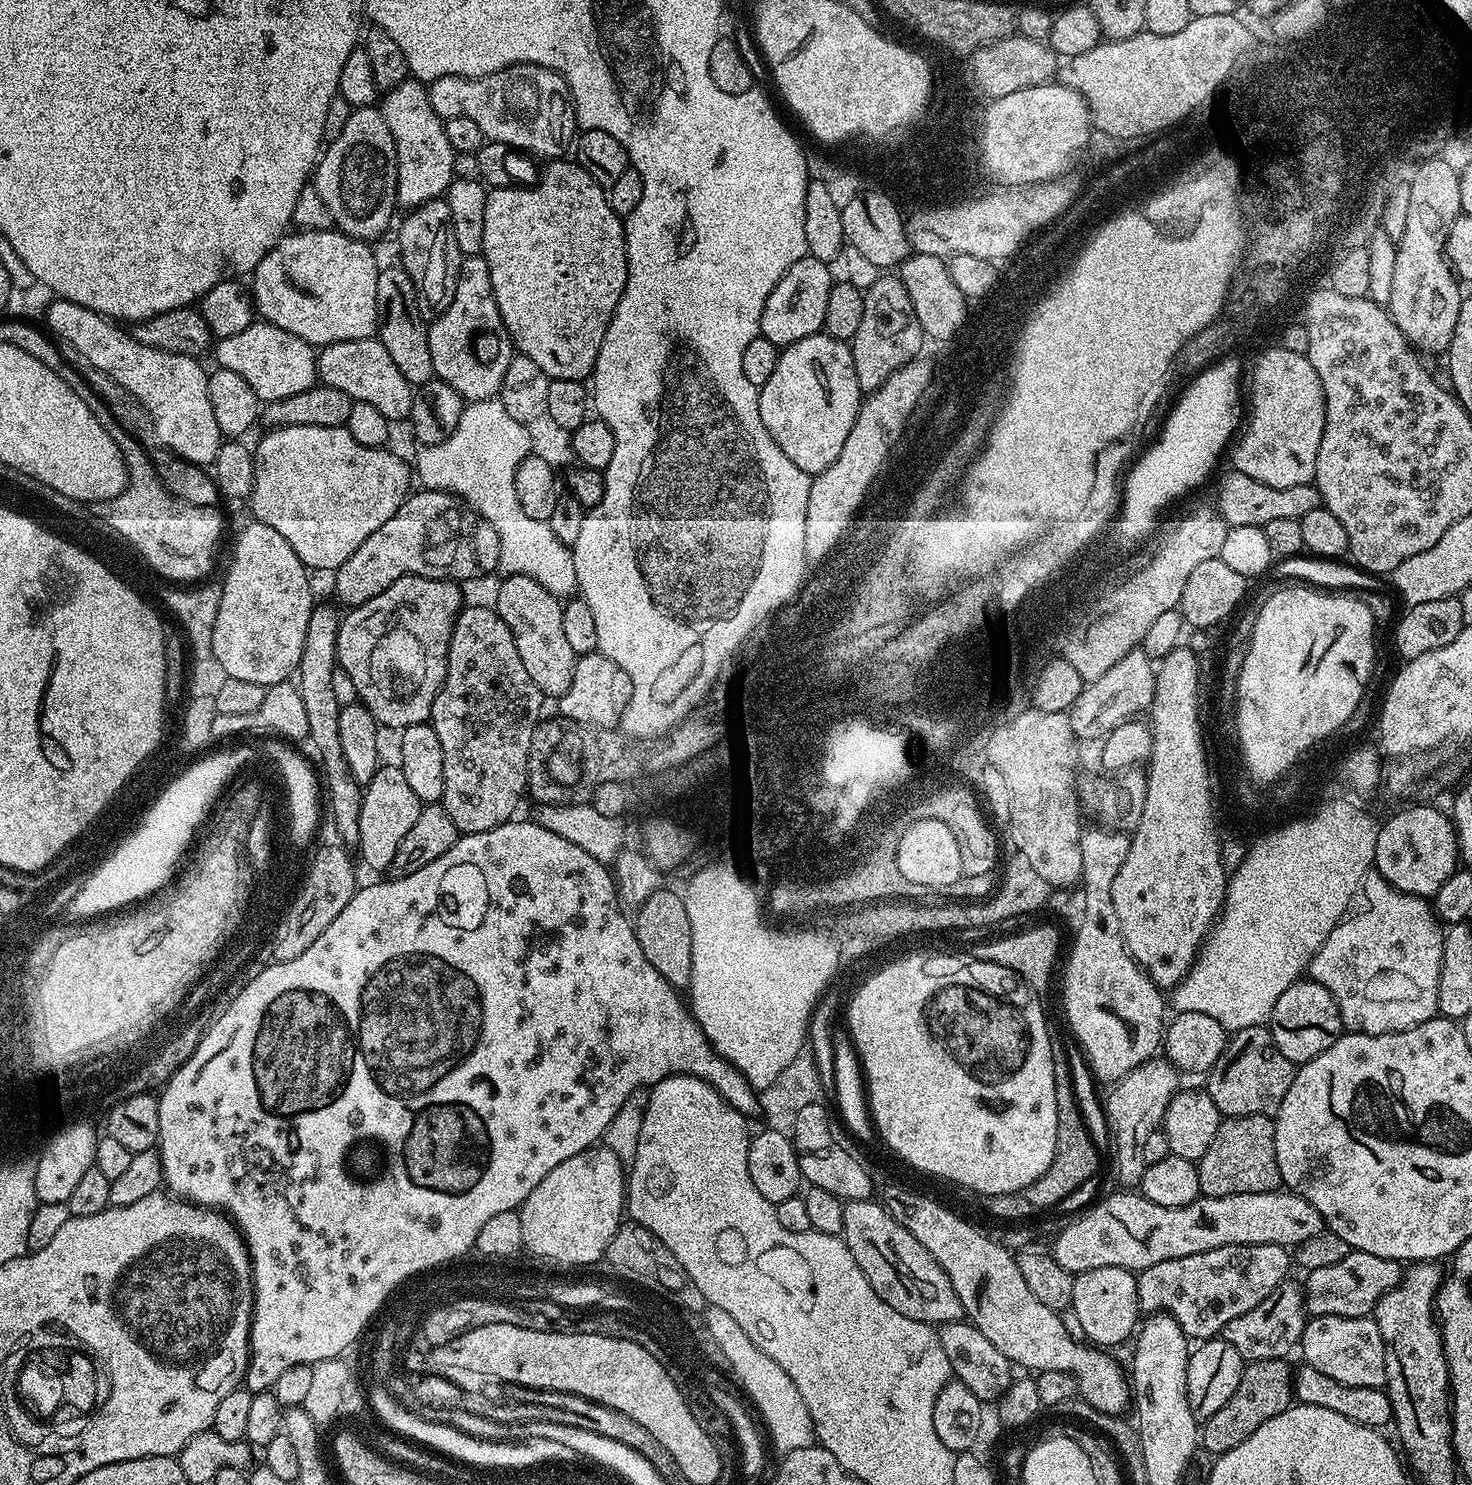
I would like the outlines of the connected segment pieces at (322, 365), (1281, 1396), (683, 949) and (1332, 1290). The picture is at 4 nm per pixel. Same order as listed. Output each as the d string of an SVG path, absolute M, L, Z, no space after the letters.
M378 338L323 345L318 352L318 380L334 390L342 390L354 402L370 402L370 406L386 414L389 422L407 421L411 417L413 385L402 378Z
M1287 1359L1282 1360L1253 1360L1245 1363L1242 1378L1238 1378L1238 1390L1230 1394L1230 1402L1218 1410L1208 1420L1203 1421L1198 1432L1198 1440L1213 1457L1234 1450L1238 1442L1246 1442L1262 1422L1282 1414L1293 1403L1292 1377L1294 1375L1293 1365L1288 1365Z
M668 886L657 889L635 909L634 927L638 946L646 954L646 962L666 978L678 990L684 990L692 982L692 943L690 942L690 918L686 914L684 897L679 891L671 892Z
M1349 1250L1342 1262L1334 1266L1322 1266L1322 1270L1307 1273L1306 1312L1313 1316L1368 1316L1375 1309L1380 1297L1400 1285L1401 1261L1378 1258L1378 1254L1366 1254Z

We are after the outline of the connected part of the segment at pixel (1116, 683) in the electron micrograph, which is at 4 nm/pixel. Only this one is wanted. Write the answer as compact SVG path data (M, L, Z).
M1139 647L1126 654L1126 658L1122 658L1114 666L1110 666L1106 674L1101 674L1098 679L1085 683L1072 708L1067 711L1070 730L1074 730L1077 740L1103 741L1118 726L1147 713L1154 702L1156 669L1154 661L1144 653L1143 647Z

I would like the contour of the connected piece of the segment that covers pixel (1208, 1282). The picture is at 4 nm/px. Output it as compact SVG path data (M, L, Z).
M1227 1244L1186 1258L1170 1258L1138 1273L1140 1311L1174 1317L1189 1341L1211 1340L1223 1333L1226 1322L1254 1310L1270 1290L1289 1279L1288 1264L1290 1268L1290 1252L1282 1244Z

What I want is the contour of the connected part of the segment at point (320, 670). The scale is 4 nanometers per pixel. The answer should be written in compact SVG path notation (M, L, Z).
M317 603L310 614L310 622L306 625L306 642L302 646L302 658L298 669L298 677L300 676L298 689L303 707L306 709L309 726L307 743L312 743L321 766L328 771L325 776L322 776L322 784L325 789L328 787L328 808L332 811L336 832L345 845L356 846L360 843L358 818L362 788L357 784L346 762L346 754L342 754L342 734L338 734L338 718L342 706L338 702L338 697L334 695L334 670L338 667L336 643L342 612L339 612L341 609L335 603L332 604Z

